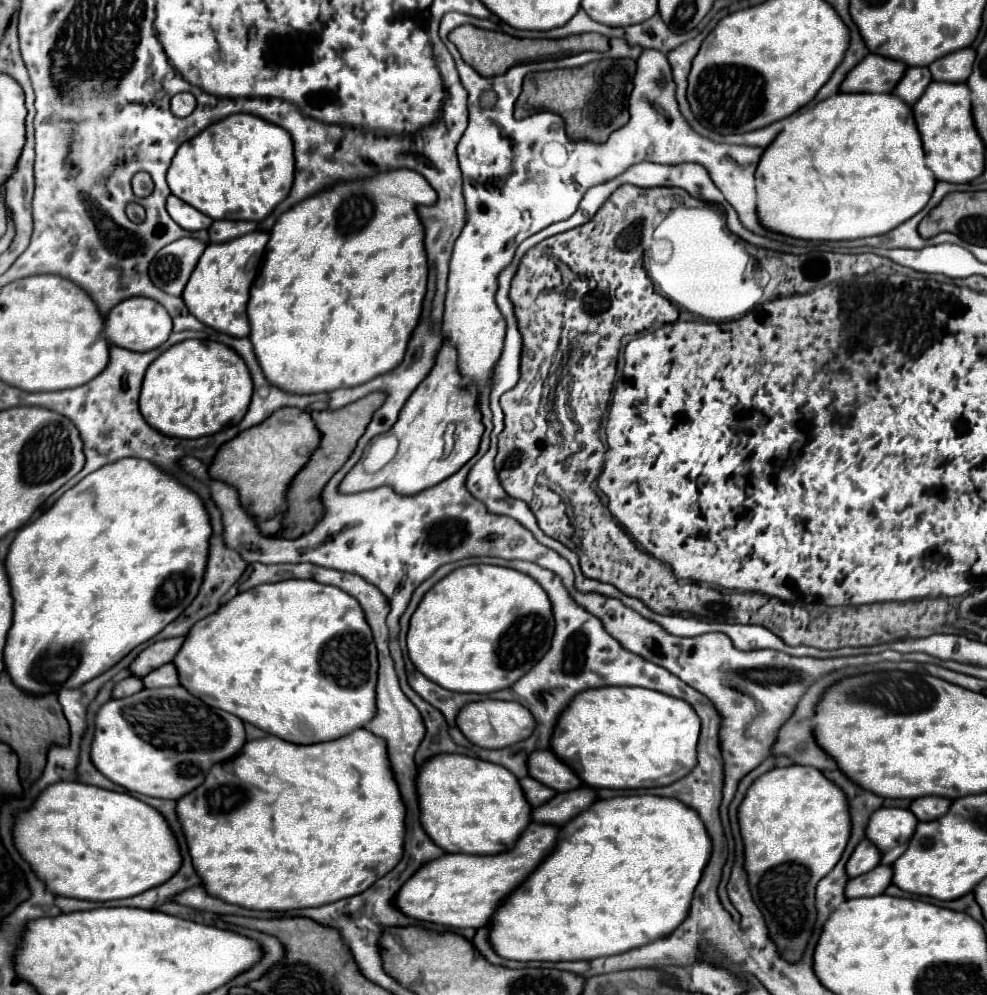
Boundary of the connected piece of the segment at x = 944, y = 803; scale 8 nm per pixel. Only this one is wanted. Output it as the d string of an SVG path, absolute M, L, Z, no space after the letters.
M925 796L925 798L917 798L913 800L911 808L913 814L919 818L919 822L929 822L929 820L937 820L941 818L947 810L949 810L949 800L941 798L941 796Z

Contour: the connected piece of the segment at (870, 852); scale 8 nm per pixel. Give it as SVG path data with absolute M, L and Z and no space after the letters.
M865 838L859 842L855 852L851 854L851 858L847 862L847 874L849 874L849 878L855 878L859 874L873 870L879 862L881 862L879 848L875 848L875 844Z

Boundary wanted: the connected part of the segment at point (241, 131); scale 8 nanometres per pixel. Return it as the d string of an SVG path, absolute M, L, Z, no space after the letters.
M231 114L229 118L219 120L205 128L197 138L185 142L167 172L167 184L171 192L183 202L191 204L199 212L207 214L213 220L265 220L273 208L287 198L295 176L295 158L293 158L293 140L287 130L265 122L253 114Z

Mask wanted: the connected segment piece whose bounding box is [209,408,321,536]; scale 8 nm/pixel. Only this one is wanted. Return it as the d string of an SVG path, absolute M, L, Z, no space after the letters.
M281 408L263 424L243 430L231 442L225 442L209 466L209 476L233 486L239 492L241 506L255 518L261 534L275 534L281 528L281 516L287 508L287 486L311 458L319 444L319 436L317 426L307 412L297 408Z

